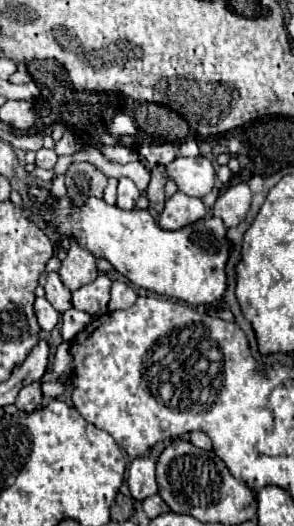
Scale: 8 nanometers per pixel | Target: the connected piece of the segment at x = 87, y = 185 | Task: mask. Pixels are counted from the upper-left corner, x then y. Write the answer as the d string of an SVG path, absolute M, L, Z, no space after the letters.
M74 163L66 171L66 189L76 203L84 203L88 197L102 197L108 177L90 163Z

